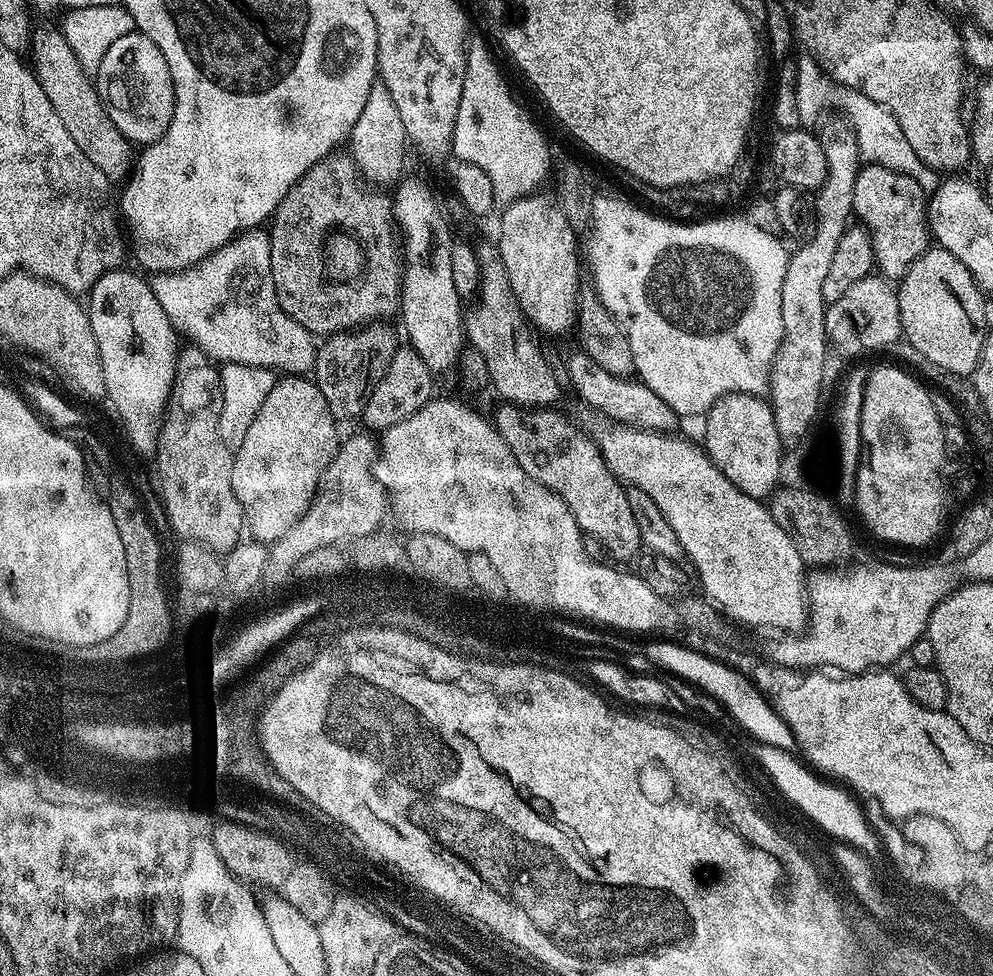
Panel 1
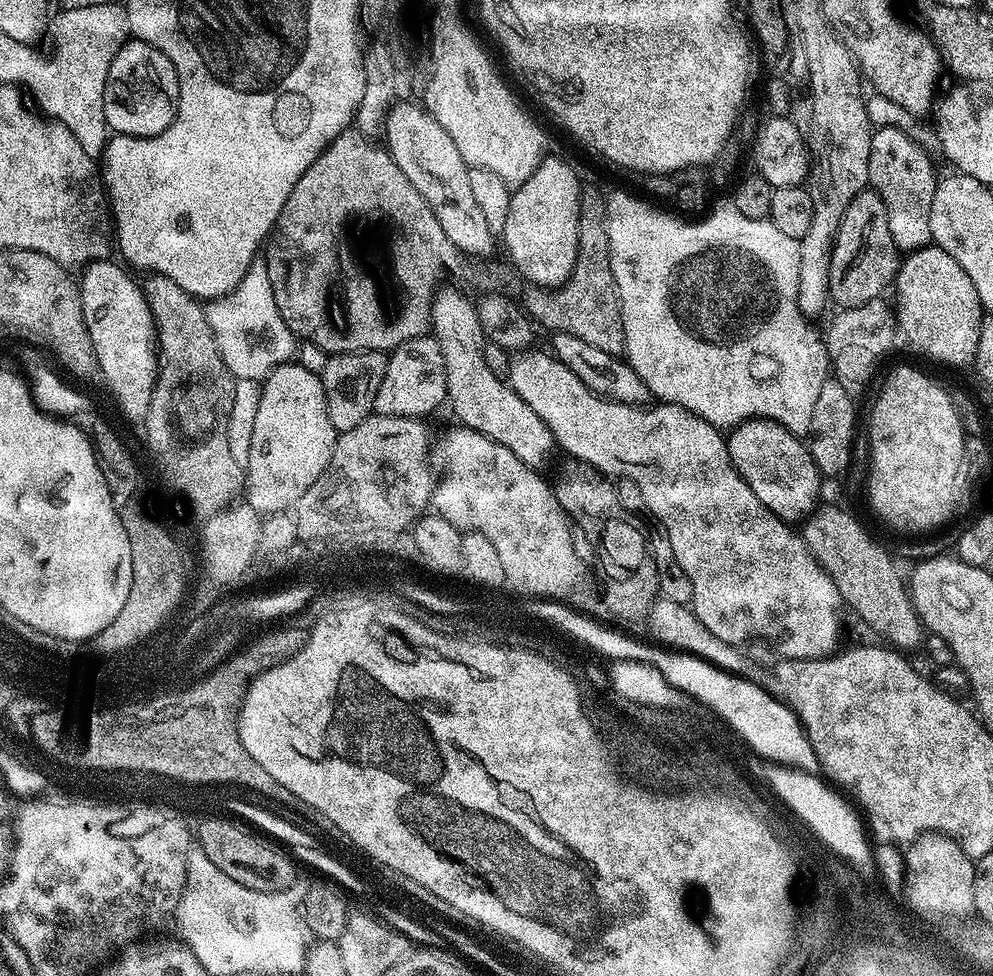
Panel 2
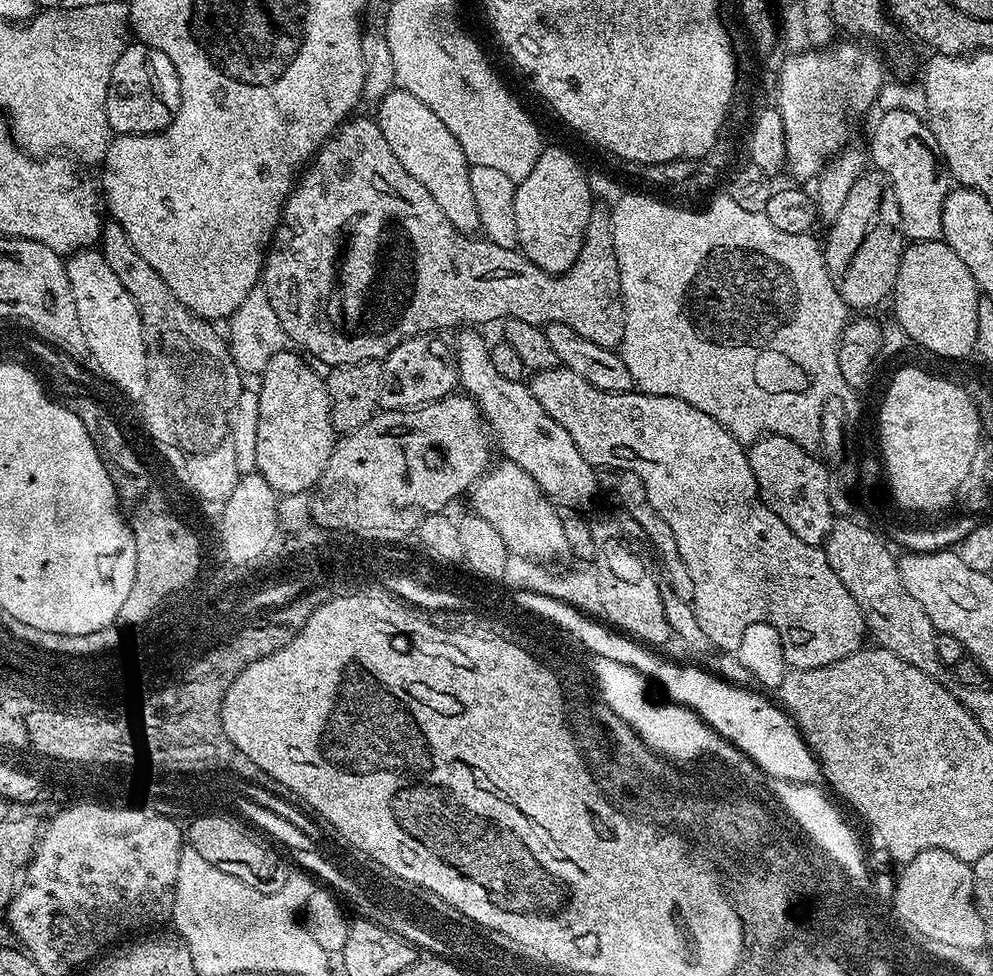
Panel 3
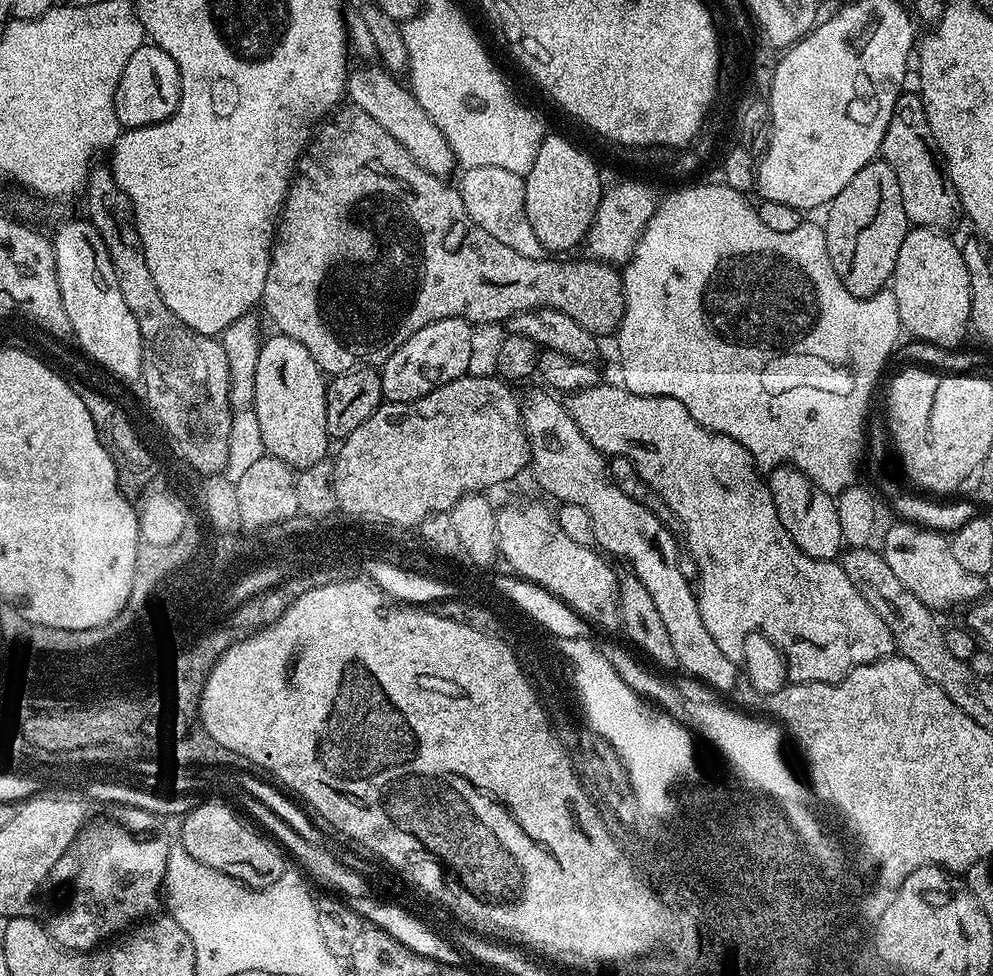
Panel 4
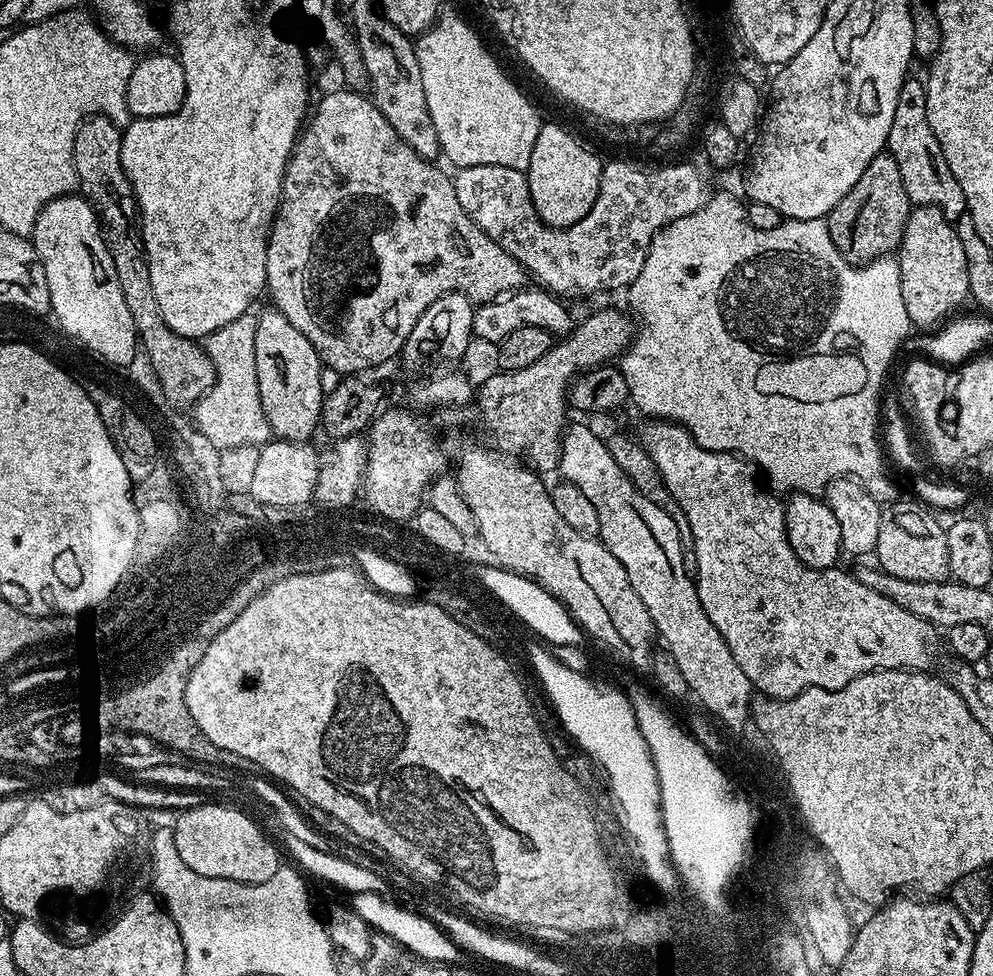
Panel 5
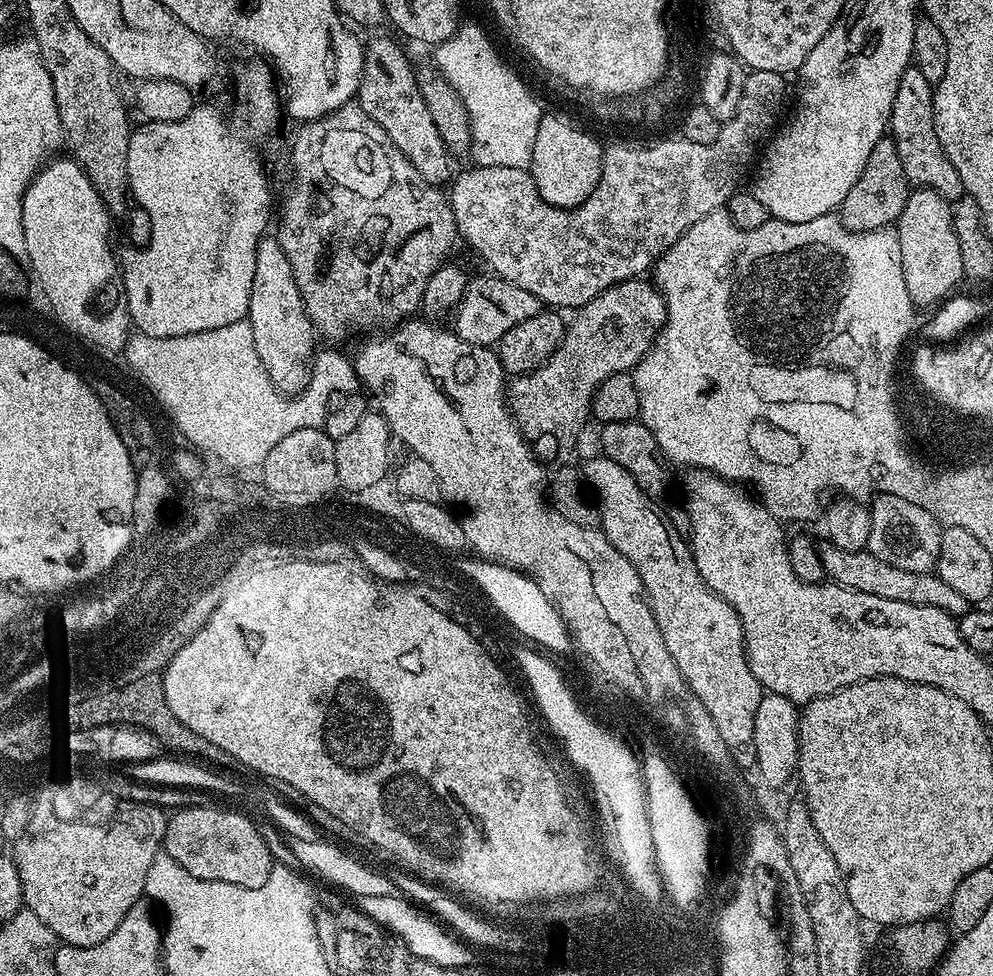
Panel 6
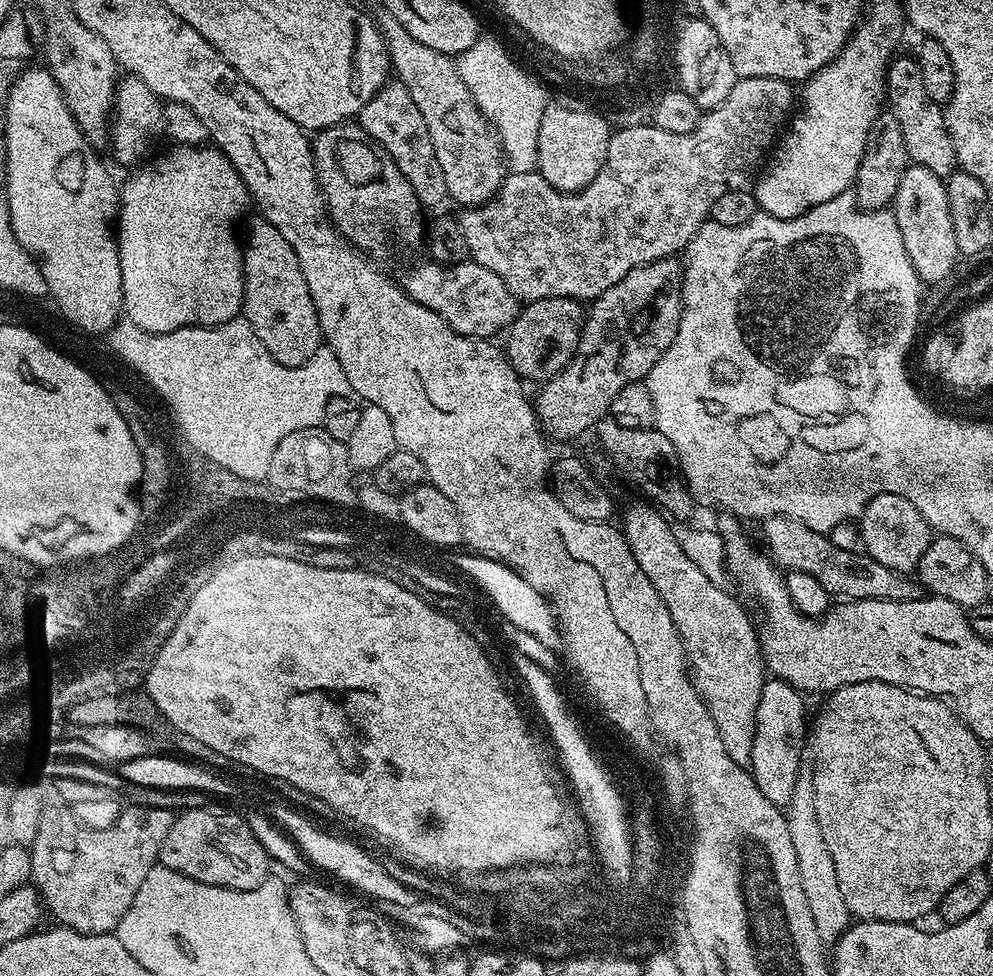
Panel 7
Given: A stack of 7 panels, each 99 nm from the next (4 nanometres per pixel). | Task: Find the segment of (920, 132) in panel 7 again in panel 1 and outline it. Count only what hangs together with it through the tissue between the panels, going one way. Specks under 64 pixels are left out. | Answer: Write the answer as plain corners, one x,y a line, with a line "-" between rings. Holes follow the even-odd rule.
865,163
854,182
852,211
855,219
872,235
872,248
876,254
875,267
882,277
903,278
912,263
930,247
928,196
912,176
881,164

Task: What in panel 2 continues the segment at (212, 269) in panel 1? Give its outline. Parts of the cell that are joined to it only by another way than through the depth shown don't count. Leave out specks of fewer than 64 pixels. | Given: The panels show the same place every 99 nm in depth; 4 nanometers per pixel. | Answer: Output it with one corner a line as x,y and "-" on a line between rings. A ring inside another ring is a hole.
263,259
253,260
236,288
213,299
204,313
214,333
214,342
218,342
222,362
226,362
236,380
263,381
279,364
289,363
295,357
292,355
298,337
282,322
282,314
278,314
278,302
274,302
270,274

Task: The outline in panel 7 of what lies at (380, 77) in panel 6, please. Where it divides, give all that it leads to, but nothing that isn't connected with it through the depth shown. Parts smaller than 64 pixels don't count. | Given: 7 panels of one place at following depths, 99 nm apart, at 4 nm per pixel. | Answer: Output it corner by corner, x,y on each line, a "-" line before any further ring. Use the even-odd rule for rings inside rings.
389,79
379,94
370,98
366,106
362,106
358,127
371,143
384,149
384,153
396,163
398,170
402,170
406,182
414,186
414,194
425,209
436,208
443,200
449,199
446,178
442,175
442,166
438,166
434,142
430,142
430,130
426,130
426,122
422,119
418,106
414,106
410,90
406,90
406,86
402,86
399,80

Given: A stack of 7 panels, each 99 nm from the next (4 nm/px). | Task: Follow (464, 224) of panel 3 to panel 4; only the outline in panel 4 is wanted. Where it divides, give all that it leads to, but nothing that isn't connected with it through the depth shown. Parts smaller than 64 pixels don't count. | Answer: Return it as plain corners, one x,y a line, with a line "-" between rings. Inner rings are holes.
358,62
349,69
345,95
355,107
370,114
383,129
390,133
418,162
420,168
435,176
447,177
450,175
448,173
455,170
456,163
445,135
438,126
435,126
433,120
417,102
416,96
397,80
399,79
381,65

